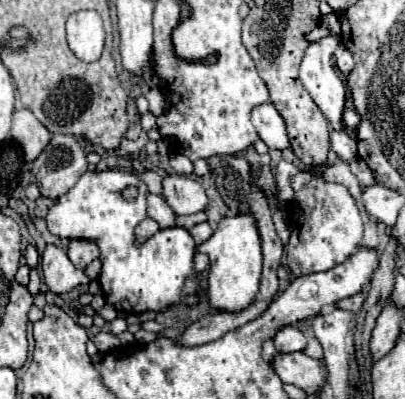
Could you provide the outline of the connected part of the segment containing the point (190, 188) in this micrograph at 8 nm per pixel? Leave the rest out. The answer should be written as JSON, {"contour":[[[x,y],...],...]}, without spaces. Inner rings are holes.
{"contour":[[[179,174],[163,178],[163,198],[177,216],[203,212],[207,206],[207,196],[201,184]]]}

